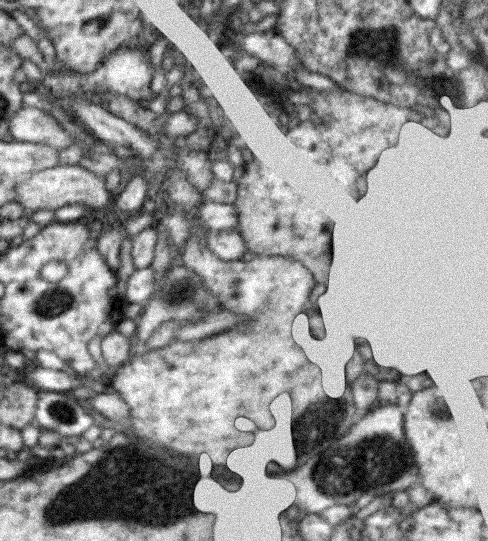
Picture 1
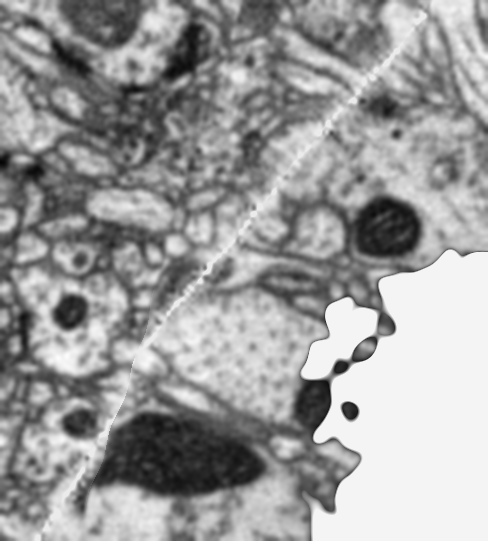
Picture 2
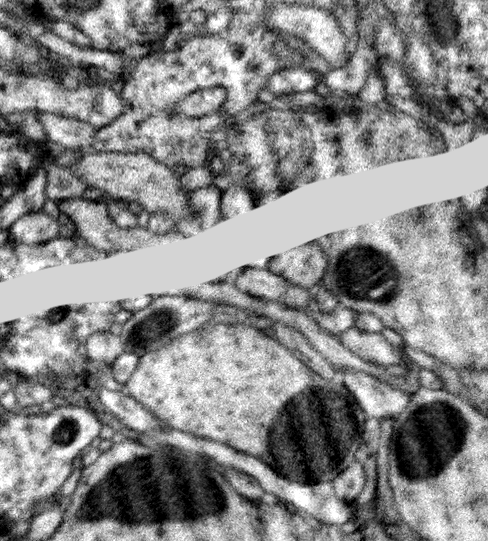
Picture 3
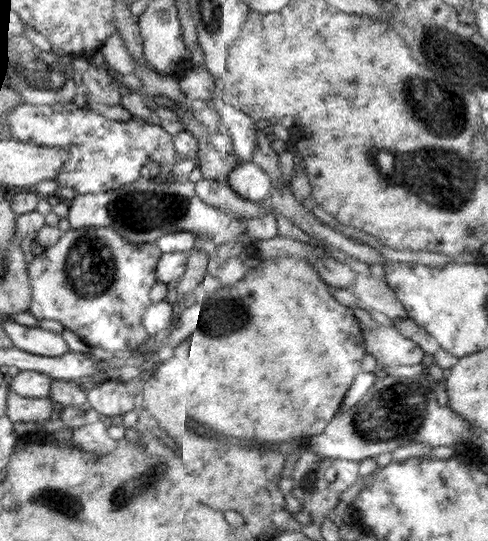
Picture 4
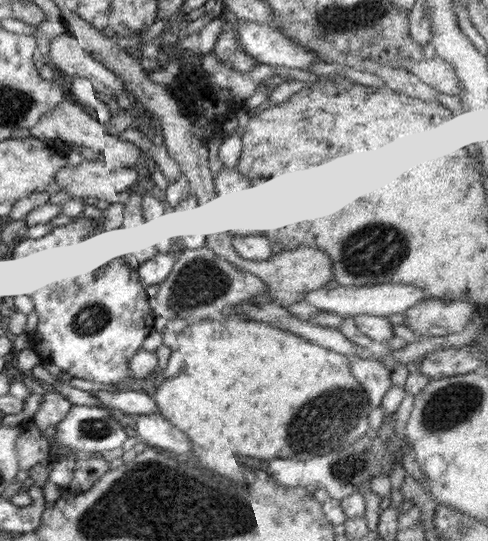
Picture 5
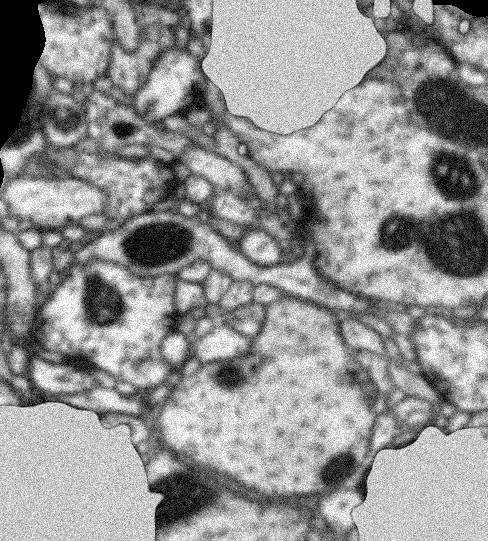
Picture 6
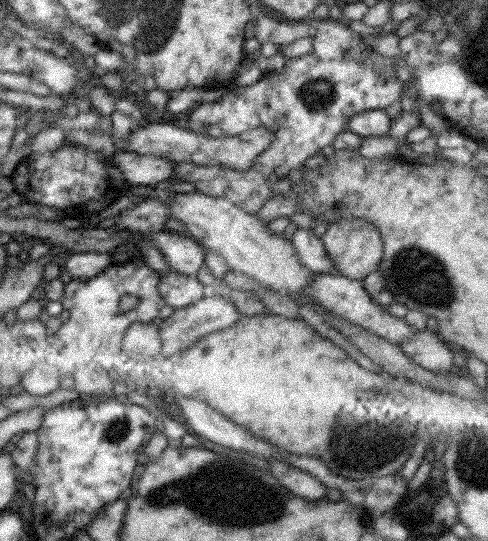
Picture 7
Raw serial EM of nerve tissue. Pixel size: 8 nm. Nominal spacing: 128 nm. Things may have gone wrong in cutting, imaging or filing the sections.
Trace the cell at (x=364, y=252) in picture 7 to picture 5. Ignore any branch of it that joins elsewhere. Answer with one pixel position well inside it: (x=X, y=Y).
(x=293, y=273)

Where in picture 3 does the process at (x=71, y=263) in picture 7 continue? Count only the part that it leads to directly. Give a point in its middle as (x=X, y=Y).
(x=36, y=227)

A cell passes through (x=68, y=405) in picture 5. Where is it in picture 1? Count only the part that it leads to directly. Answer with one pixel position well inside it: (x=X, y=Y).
(x=17, y=411)

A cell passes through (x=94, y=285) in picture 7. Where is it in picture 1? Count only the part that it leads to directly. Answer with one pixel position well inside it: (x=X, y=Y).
(x=64, y=317)

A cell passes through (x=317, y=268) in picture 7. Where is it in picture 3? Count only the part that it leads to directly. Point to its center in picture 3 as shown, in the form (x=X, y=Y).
(x=237, y=204)

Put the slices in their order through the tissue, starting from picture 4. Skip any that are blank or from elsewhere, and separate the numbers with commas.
4, 6, 1, 5, 2, 3, 7

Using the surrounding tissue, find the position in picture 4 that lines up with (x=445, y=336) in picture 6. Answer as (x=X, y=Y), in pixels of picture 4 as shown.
(x=434, y=280)

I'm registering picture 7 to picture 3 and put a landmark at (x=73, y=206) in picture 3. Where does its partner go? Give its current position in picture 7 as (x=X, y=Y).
(x=137, y=237)

